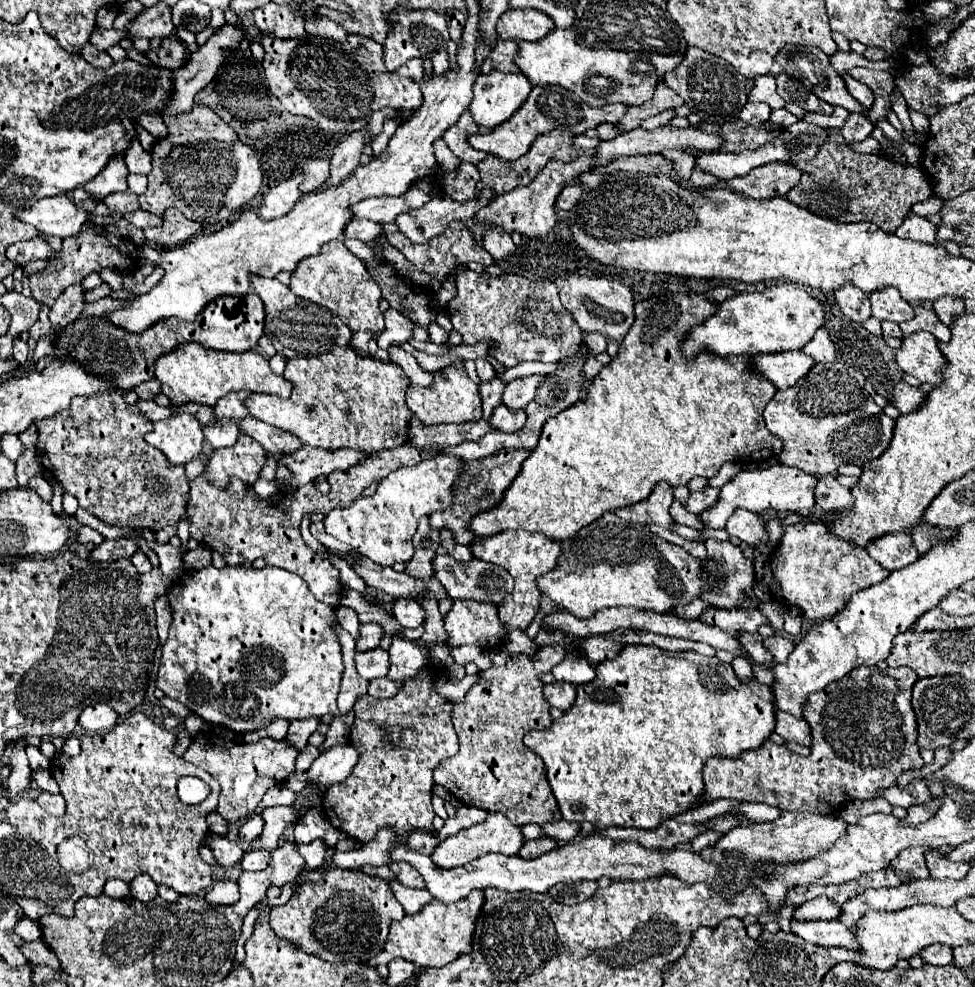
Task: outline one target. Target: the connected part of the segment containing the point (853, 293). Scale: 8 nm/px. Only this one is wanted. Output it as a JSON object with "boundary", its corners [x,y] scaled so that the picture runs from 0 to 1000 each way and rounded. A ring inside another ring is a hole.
{"boundary":[[[872,288],[855,294],[855,302],[862,310],[862,314],[876,326],[886,326],[892,322],[892,304],[890,300]]]}

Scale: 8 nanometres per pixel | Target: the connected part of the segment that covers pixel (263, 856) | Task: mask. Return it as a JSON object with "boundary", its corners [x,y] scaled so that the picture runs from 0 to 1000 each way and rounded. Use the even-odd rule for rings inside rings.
{"boundary":[[[258,861],[258,863],[252,863],[246,877],[248,881],[254,881],[254,883],[265,883],[269,879],[273,879],[277,871],[277,863],[275,861]]]}

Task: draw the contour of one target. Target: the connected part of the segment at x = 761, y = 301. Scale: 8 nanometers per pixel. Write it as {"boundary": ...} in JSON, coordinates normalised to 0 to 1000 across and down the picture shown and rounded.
{"boundary":[[[800,286],[786,296],[757,298],[738,306],[736,318],[714,330],[702,344],[699,357],[712,363],[716,357],[732,357],[736,361],[777,361],[804,355],[818,355],[829,349],[835,336],[845,330],[845,310],[829,294],[814,286]]]}

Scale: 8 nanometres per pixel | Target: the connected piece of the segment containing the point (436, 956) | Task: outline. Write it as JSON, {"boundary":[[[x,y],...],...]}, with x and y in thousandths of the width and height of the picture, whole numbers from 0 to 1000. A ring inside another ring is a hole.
{"boundary":[[[486,902],[476,912],[470,912],[464,916],[445,912],[445,914],[439,914],[431,924],[427,924],[423,928],[414,928],[408,934],[402,934],[398,952],[394,956],[394,965],[384,969],[377,977],[390,979],[390,977],[398,977],[404,971],[414,971],[433,981],[451,981],[451,979],[468,973],[470,969],[480,967],[484,963],[486,932],[492,926],[494,910],[496,910],[494,902]]]}

